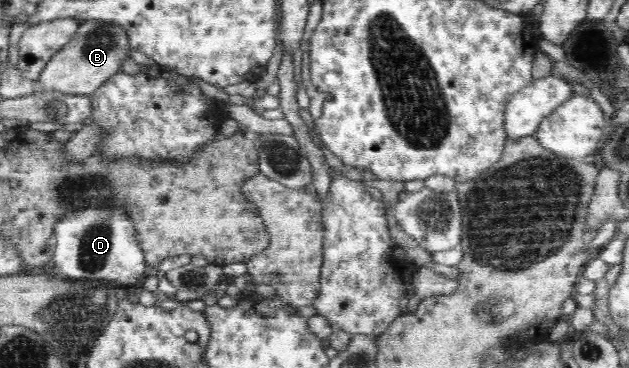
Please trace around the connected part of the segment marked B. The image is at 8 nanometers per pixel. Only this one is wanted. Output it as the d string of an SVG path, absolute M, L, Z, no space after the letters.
M86 20L80 23L74 38L63 46L46 63L37 78L46 90L55 90L64 94L92 94L102 83L120 71L121 62L130 58L128 33L117 24L100 20Z

